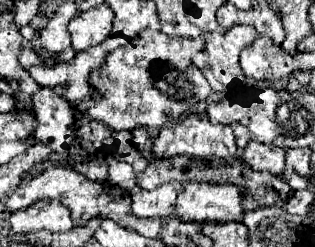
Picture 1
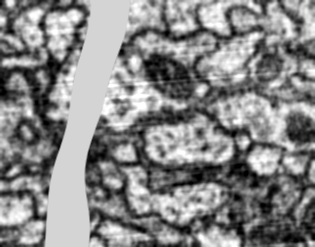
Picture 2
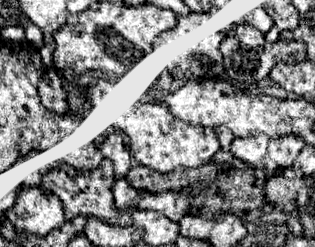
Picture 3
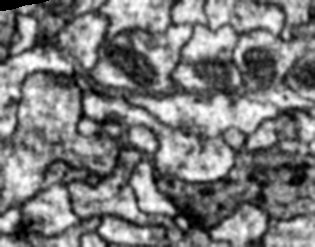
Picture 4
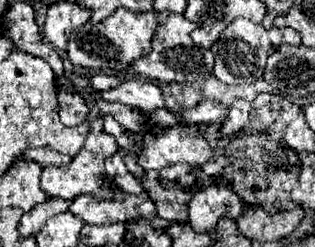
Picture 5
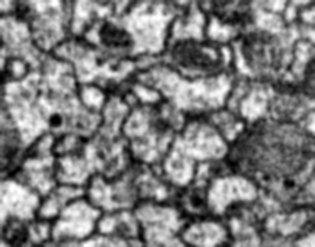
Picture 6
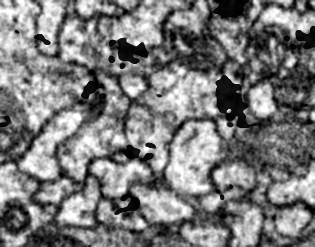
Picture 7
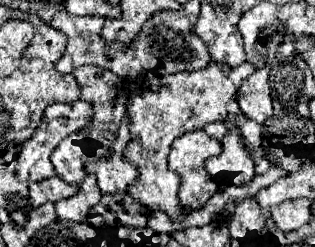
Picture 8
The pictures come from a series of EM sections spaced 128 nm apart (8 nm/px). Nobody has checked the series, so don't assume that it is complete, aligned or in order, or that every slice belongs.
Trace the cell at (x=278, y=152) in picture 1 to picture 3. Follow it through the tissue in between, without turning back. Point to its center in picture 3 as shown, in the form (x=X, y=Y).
(x=252, y=149)

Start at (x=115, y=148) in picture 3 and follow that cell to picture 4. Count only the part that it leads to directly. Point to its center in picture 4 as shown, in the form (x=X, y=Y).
(x=151, y=201)

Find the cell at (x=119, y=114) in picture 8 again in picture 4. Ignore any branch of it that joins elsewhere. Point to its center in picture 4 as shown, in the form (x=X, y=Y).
(x=113, y=196)

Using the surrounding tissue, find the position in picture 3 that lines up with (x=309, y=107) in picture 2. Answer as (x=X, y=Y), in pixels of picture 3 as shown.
(x=295, y=101)

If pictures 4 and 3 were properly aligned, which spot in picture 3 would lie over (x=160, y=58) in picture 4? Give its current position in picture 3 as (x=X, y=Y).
(x=129, y=31)

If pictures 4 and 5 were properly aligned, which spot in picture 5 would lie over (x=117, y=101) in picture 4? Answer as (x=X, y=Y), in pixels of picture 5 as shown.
(x=95, y=90)

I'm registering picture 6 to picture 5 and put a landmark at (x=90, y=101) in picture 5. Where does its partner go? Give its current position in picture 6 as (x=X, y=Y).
(x=110, y=95)

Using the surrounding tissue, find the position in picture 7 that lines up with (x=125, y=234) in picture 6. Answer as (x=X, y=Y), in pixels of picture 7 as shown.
(x=126, y=229)

